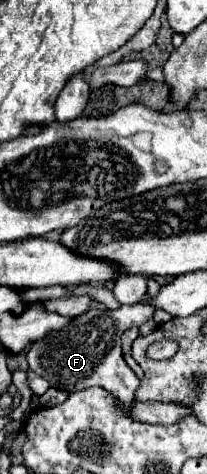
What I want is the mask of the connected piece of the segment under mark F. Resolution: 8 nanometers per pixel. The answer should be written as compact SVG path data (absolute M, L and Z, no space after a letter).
M122 305L114 311L110 309L90 309L88 313L74 317L68 329L60 329L60 333L52 333L52 337L44 337L44 341L36 341L26 353L28 365L34 373L48 379L52 387L66 389L68 393L86 389L86 387L104 387L112 395L116 395L124 405L132 407L136 403L134 393L140 385L140 379L132 373L132 369L122 359L120 337L126 329L144 325L154 315L152 305Z

